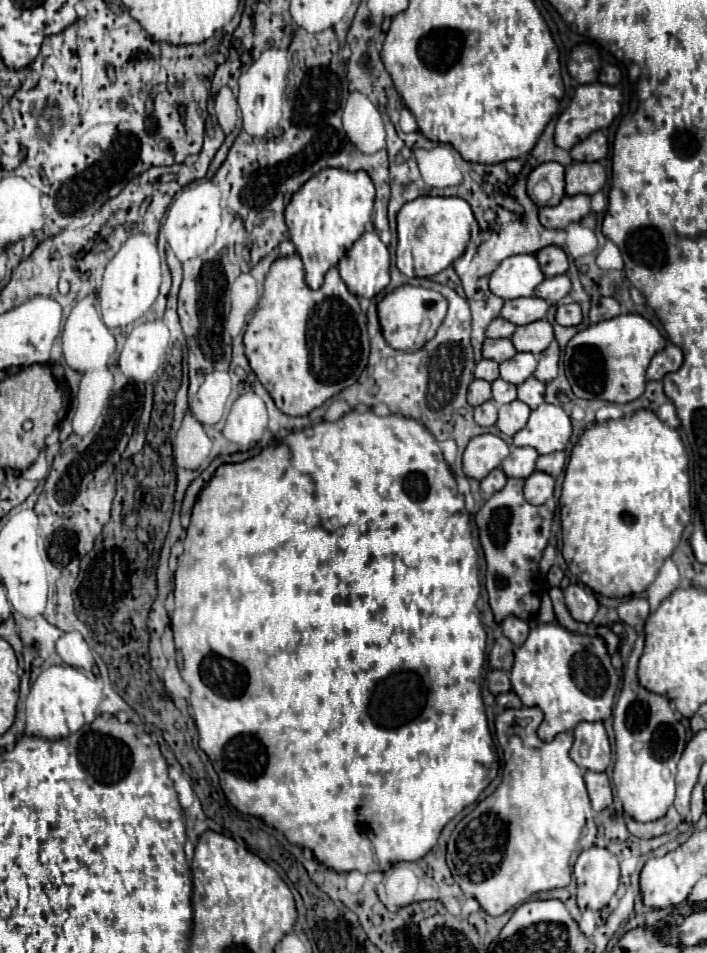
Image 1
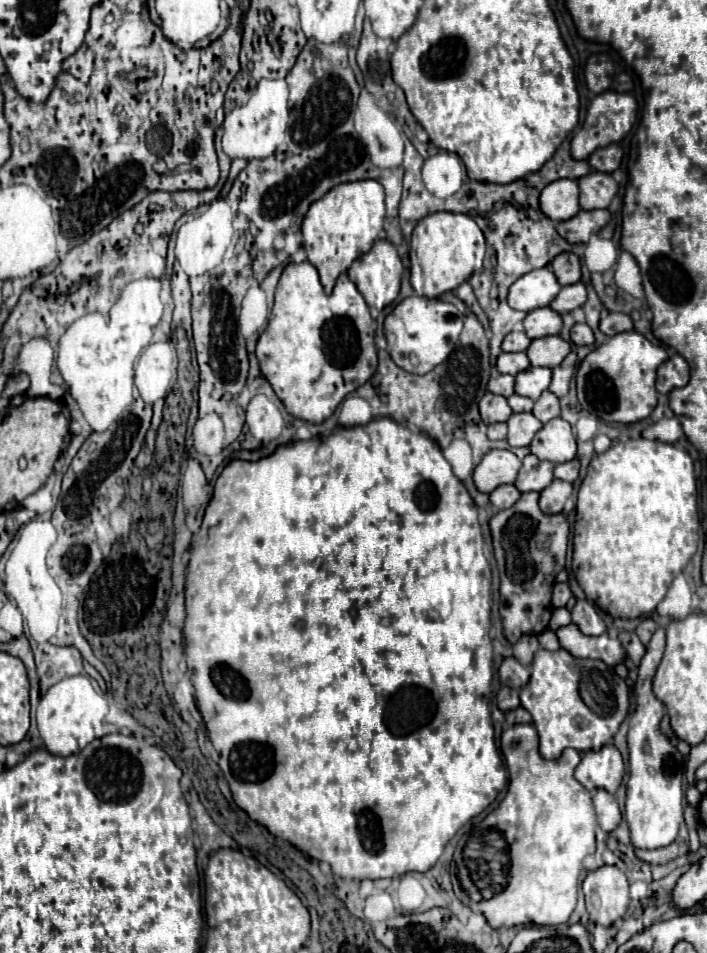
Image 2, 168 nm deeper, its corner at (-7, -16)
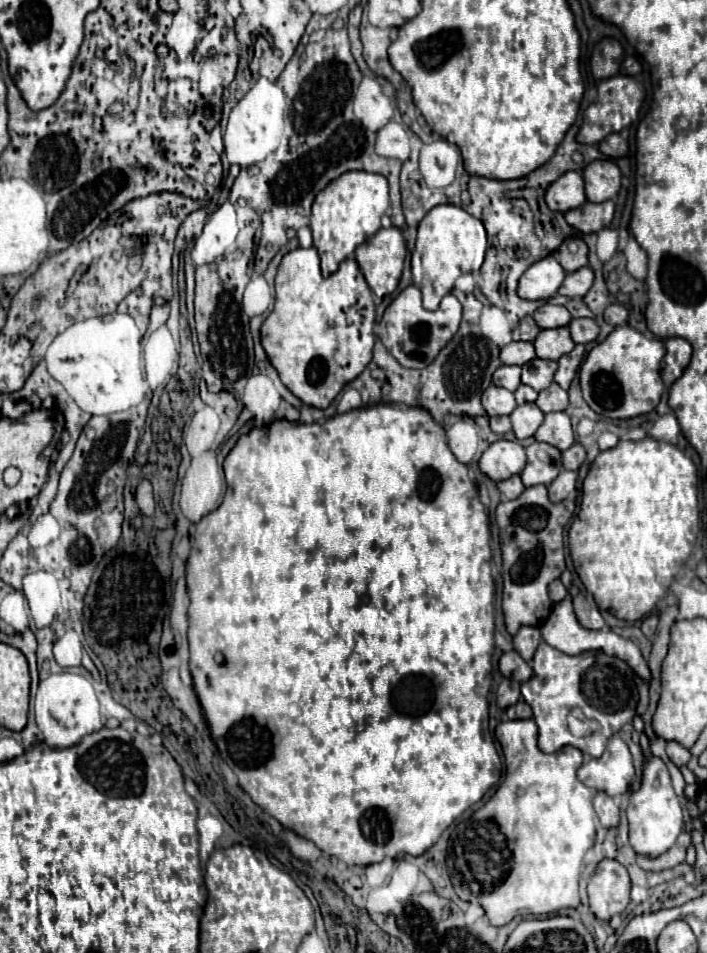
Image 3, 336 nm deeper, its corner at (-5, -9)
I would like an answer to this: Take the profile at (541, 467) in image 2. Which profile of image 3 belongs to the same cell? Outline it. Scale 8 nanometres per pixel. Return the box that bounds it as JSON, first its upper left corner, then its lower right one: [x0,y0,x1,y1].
[520,443,562,487]

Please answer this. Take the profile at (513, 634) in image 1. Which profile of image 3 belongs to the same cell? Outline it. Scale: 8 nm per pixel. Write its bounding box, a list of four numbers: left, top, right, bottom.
[514,627,542,663]

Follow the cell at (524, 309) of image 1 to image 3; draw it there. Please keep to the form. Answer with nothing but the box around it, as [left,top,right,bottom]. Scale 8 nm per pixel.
[532,303,570,329]

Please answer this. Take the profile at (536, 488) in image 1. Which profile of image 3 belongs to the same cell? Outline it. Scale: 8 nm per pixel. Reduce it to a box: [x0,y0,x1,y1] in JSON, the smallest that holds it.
[548,471,576,503]

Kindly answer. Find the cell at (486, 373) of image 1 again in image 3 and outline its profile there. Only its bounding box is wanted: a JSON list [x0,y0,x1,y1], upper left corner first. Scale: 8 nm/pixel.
[492,365,520,391]

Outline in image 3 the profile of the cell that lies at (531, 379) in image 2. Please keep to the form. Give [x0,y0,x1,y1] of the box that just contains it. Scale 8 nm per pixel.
[522,359,558,391]

